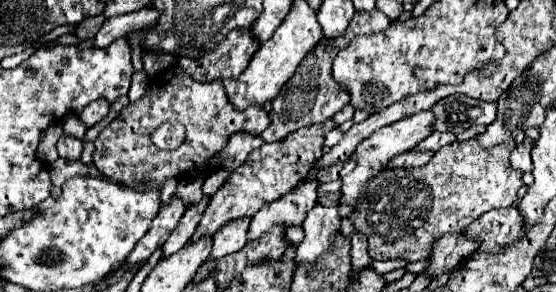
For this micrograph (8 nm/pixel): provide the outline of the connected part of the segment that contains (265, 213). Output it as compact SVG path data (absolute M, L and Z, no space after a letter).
M301 182L297 184L291 192L281 196L279 200L263 206L249 224L247 240L255 242L259 236L269 232L273 226L281 228L291 228L291 226L301 226L307 212L317 204L317 184L319 182Z

